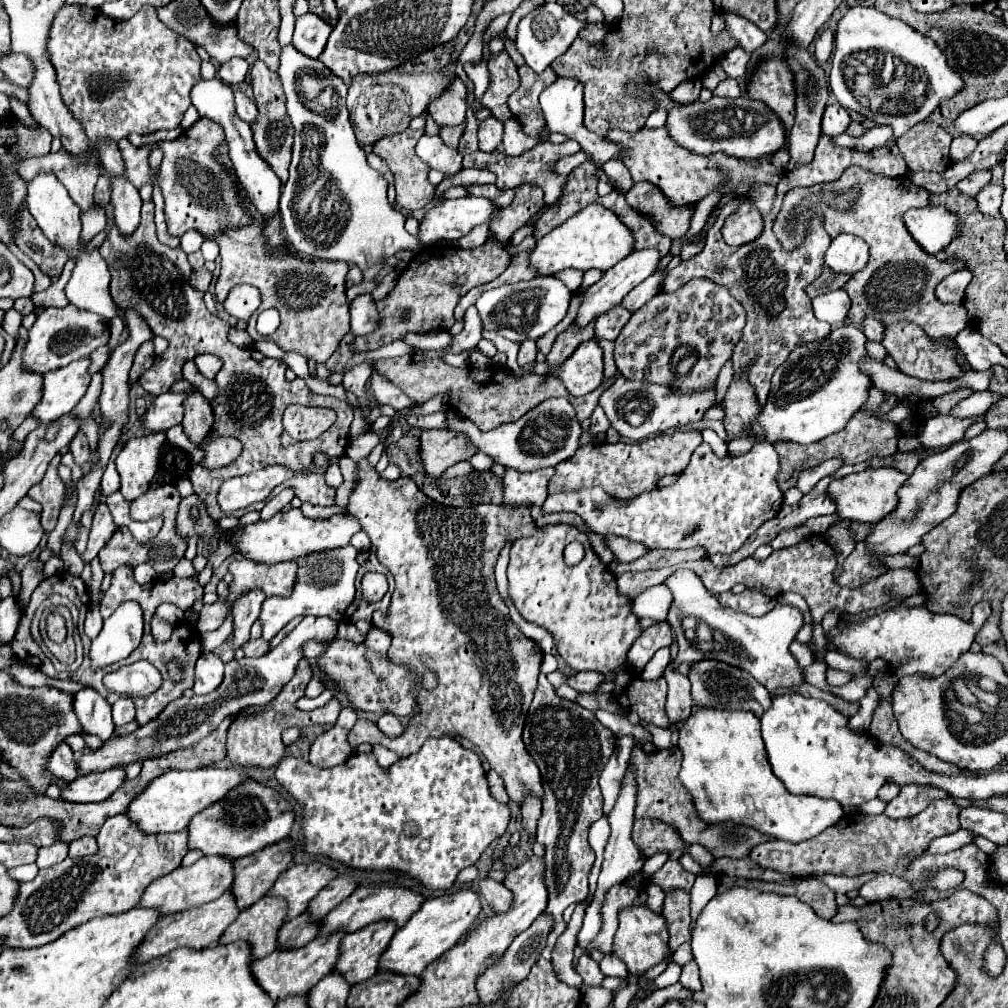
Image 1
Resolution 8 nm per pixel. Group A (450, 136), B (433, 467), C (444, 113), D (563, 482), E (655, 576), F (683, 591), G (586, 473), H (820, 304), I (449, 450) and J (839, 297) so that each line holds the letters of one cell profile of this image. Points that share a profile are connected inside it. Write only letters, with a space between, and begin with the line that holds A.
A
B I
C
D G
E
F
H J

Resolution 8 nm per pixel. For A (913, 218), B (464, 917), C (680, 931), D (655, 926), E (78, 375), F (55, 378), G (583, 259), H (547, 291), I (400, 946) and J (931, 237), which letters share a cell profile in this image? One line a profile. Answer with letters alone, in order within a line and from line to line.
A J
B I
C
D
E F
G
H

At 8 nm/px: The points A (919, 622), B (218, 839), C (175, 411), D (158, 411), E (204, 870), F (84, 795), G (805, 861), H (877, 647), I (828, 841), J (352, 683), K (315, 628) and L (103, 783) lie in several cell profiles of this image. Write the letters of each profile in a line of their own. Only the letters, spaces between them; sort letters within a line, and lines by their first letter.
A H
B
C D
E
F L
G I
J
K

